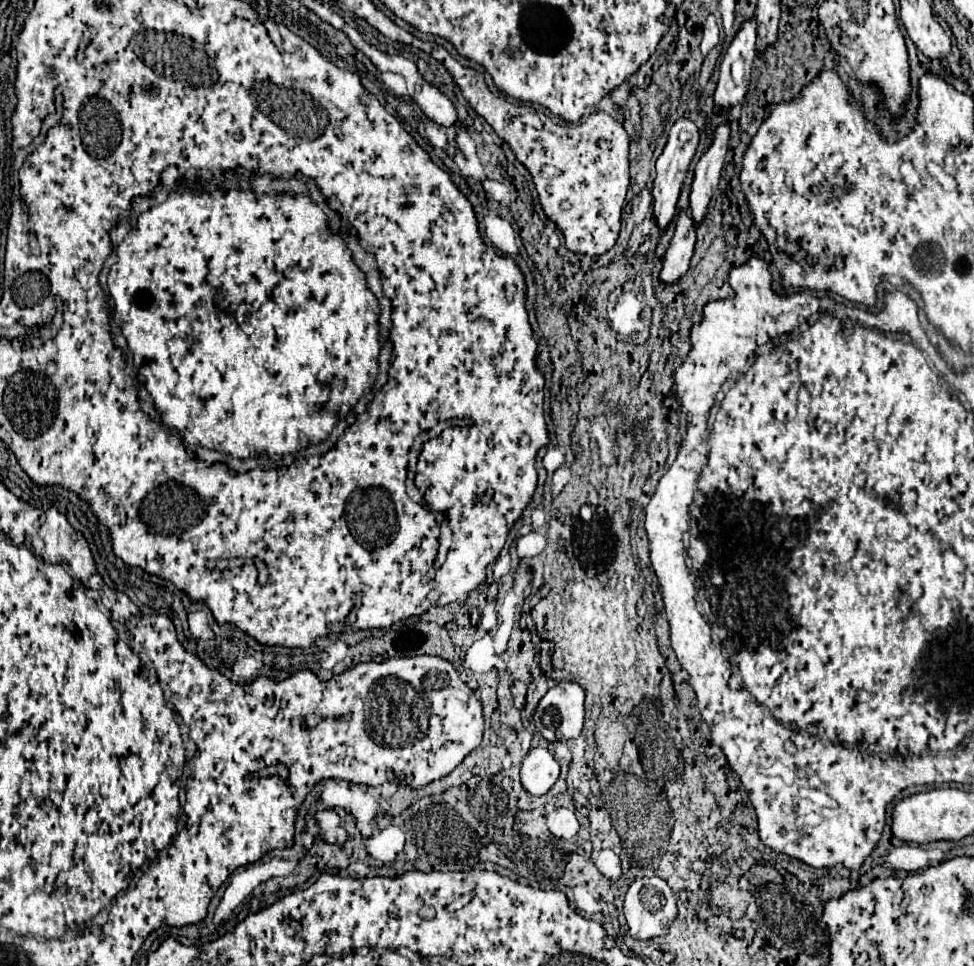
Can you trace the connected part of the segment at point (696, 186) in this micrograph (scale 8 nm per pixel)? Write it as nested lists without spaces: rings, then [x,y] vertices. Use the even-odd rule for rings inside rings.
[[[721,124],[715,132],[715,140],[711,148],[699,158],[695,166],[695,176],[689,194],[689,210],[695,224],[699,224],[705,218],[709,200],[717,190],[723,160],[727,156],[727,142],[729,142],[729,124]]]

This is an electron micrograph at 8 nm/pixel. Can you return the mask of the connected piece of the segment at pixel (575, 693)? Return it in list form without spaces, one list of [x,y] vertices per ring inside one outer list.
[[[561,682],[547,690],[533,714],[537,732],[547,740],[577,738],[585,720],[585,692],[575,682]]]

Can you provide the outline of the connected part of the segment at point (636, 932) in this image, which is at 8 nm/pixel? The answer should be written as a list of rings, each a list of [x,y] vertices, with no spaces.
[[[651,876],[651,878],[641,878],[635,880],[625,896],[625,906],[623,906],[623,914],[627,918],[627,926],[629,926],[629,934],[633,938],[639,940],[649,940],[655,936],[665,936],[669,932],[669,926],[673,924],[675,916],[677,916],[677,906],[675,906],[675,896],[669,888],[669,884],[663,878]]]

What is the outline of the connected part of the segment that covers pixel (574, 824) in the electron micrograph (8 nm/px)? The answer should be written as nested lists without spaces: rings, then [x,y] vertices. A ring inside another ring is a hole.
[[[557,808],[547,816],[547,826],[553,836],[557,838],[573,838],[579,830],[579,822],[575,812],[569,808]]]

